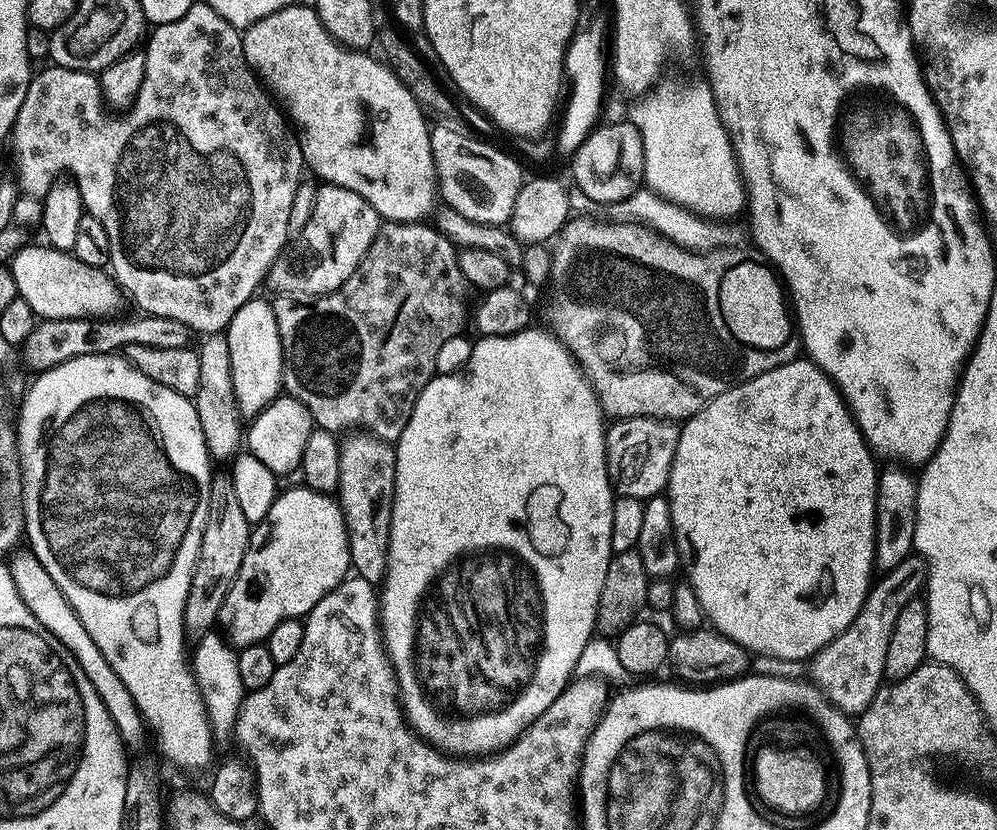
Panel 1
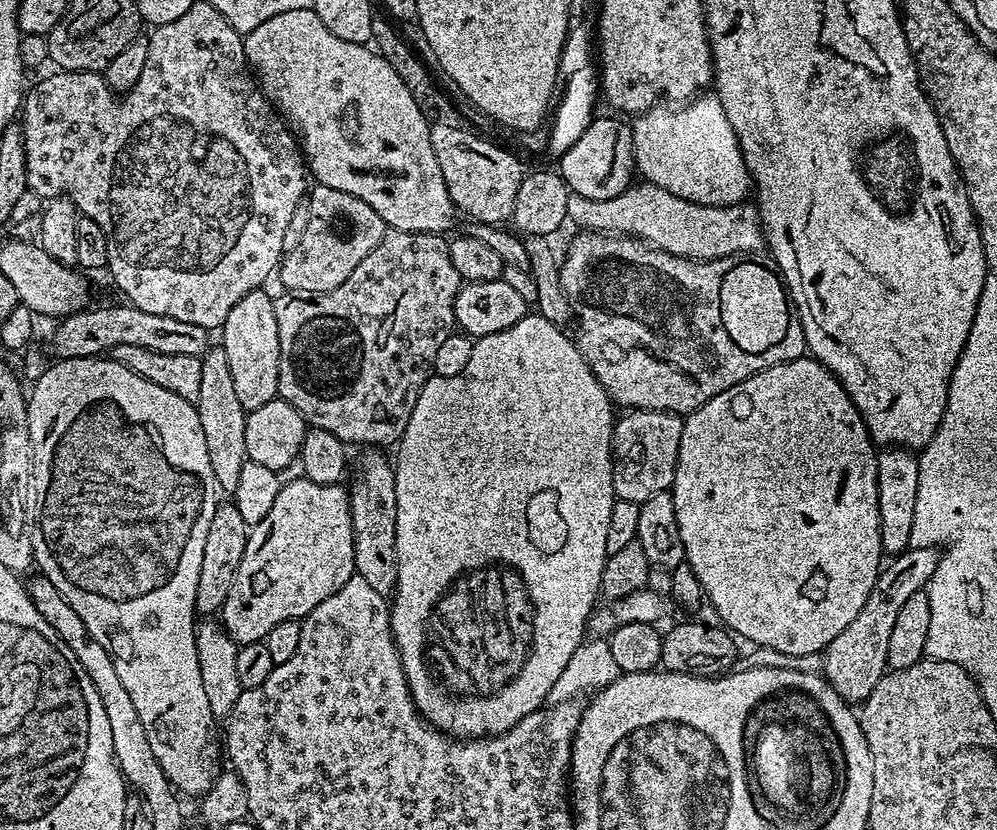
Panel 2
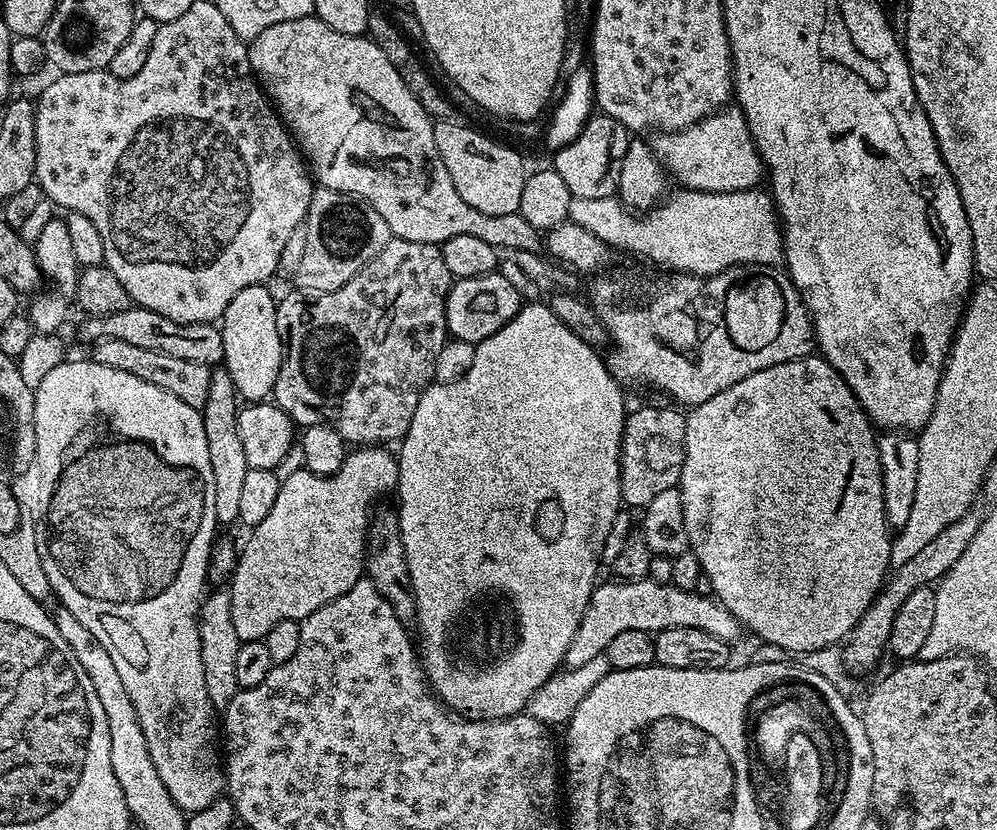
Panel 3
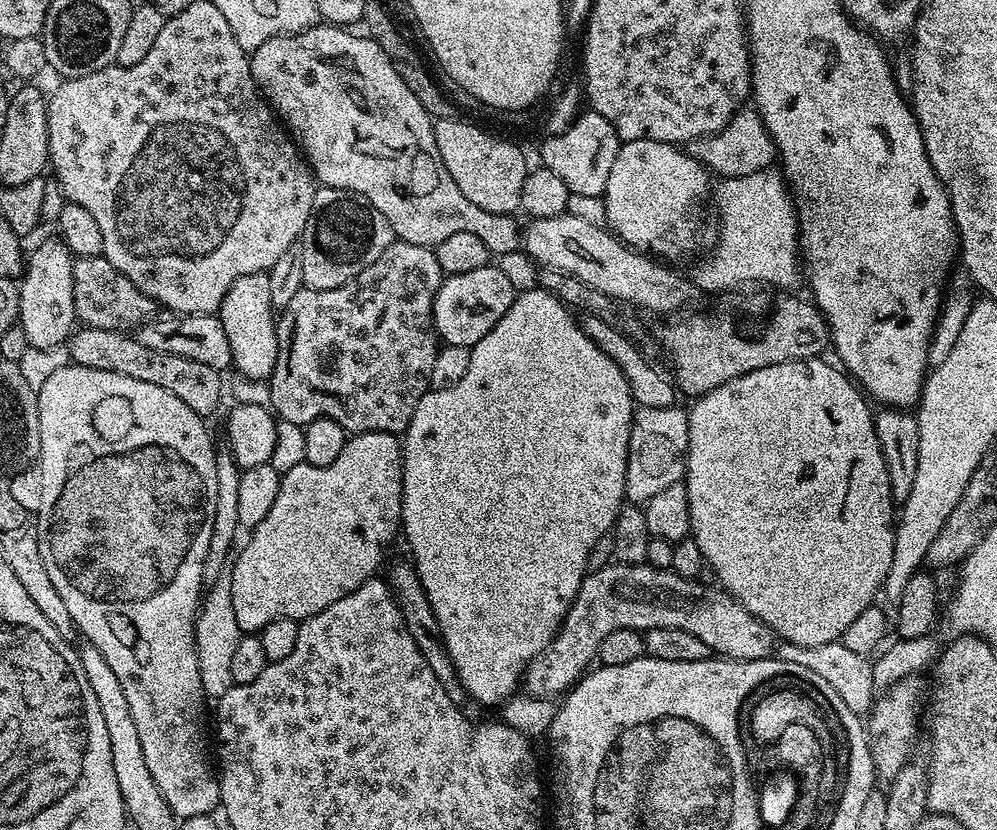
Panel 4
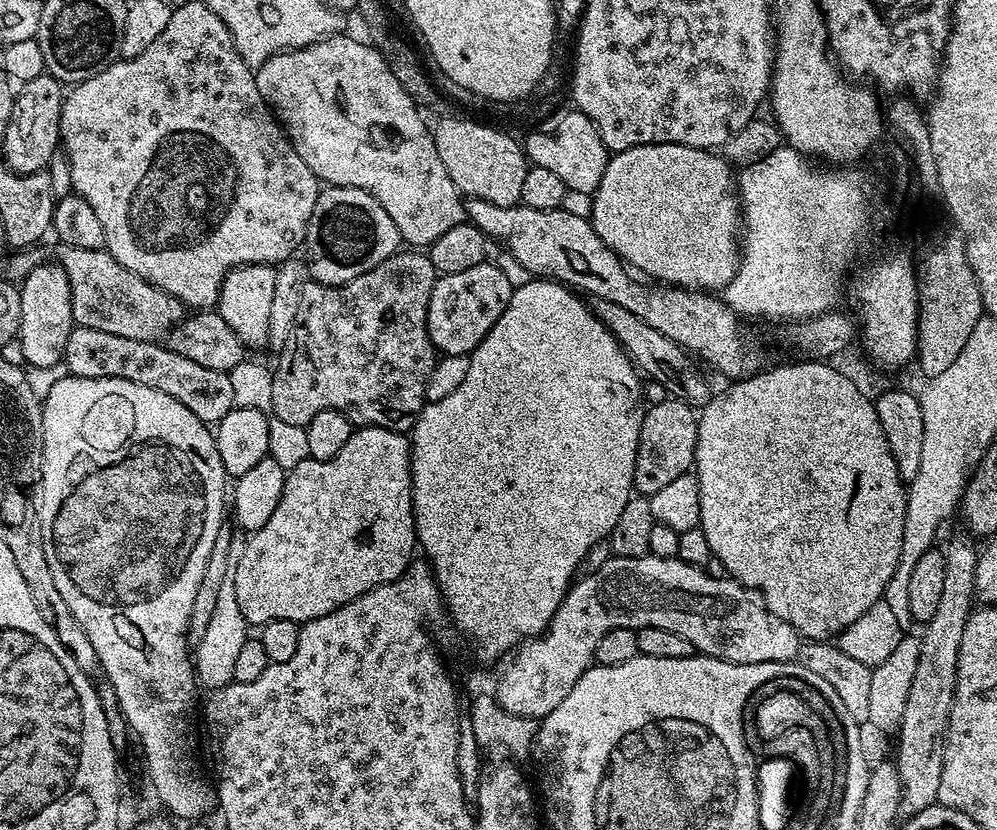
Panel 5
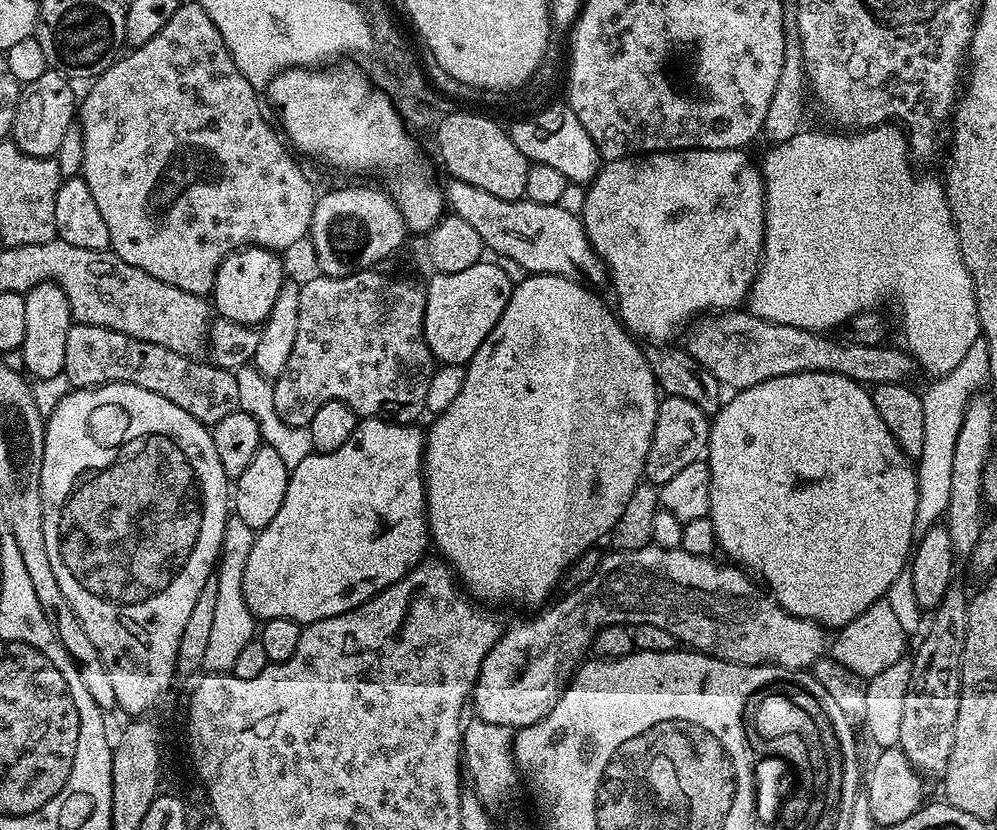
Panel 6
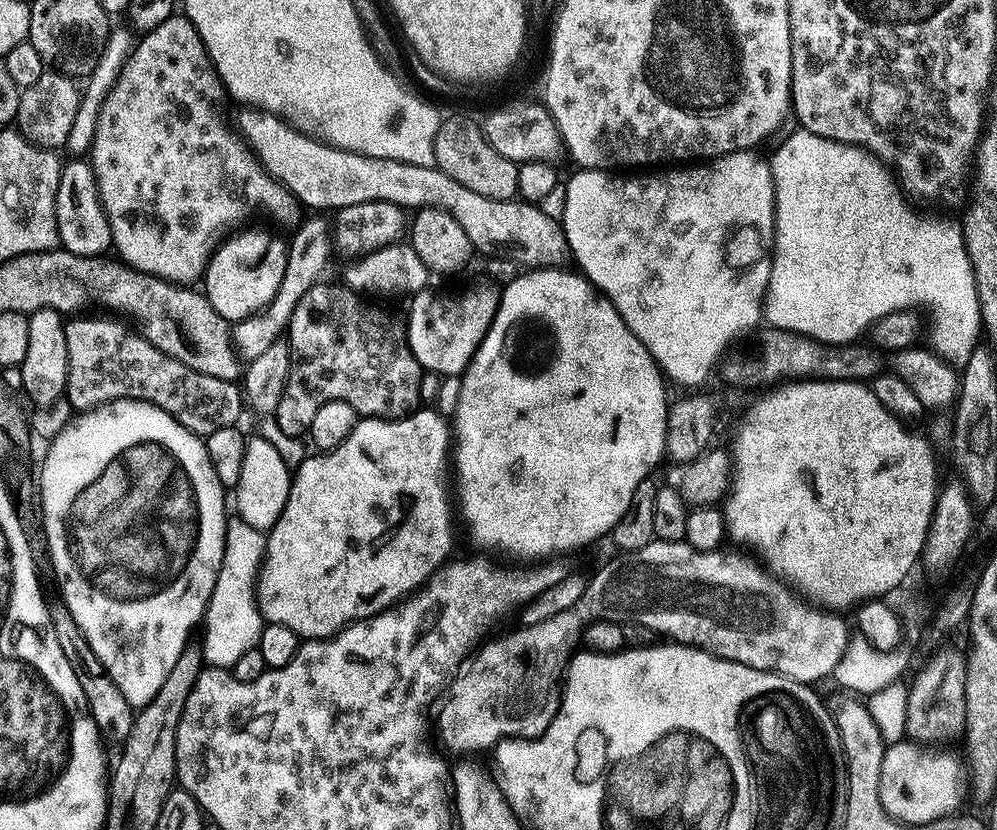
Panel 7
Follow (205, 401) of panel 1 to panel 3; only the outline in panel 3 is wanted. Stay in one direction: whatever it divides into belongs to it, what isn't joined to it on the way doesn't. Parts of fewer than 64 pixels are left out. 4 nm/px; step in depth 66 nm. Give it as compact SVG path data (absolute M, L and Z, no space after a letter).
M216 368L212 371L211 384L207 394L206 406L200 410L203 430L206 433L206 446L209 447L210 468L214 477L214 506L217 523L233 524L239 519L239 500L249 466L243 453L242 438L238 435L237 414L240 406L236 387L227 369Z

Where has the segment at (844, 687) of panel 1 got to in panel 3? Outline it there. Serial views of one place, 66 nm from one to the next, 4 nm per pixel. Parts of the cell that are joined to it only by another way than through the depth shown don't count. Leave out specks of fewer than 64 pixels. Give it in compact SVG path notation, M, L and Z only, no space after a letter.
M969 510L962 519L955 520L950 526L946 526L946 530L942 530L942 534L938 534L938 538L930 538L930 542L926 542L926 546L915 549L909 555L912 556L909 560L895 565L894 571L887 577L884 587L877 592L872 605L864 611L862 618L852 627L850 639L847 641L848 649L844 652L844 664L850 671L868 672L879 662L880 648L881 652L887 649L890 626L894 626L894 614L901 608L902 602L906 602L906 598L910 598L910 594L914 594L914 590L935 585L952 569L954 562L958 562L958 558L962 558L962 550L966 550L966 546L970 546L970 542L974 538L974 534L978 534L981 519L981 513Z

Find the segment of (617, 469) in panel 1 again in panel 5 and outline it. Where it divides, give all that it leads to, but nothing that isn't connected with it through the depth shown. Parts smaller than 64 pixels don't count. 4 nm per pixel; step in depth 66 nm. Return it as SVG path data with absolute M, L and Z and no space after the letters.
M669 398L651 405L645 411L638 438L638 454L632 483L633 489L641 497L654 495L658 490L662 490L662 486L674 482L674 478L686 474L693 467L696 459L697 419L693 405L684 400Z

